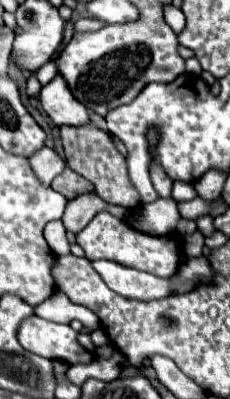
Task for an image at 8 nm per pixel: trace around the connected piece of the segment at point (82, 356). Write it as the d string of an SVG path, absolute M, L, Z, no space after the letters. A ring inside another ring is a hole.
M32 316L22 322L18 330L18 342L32 354L62 360L66 364L88 364L94 360L94 354L88 352L78 342L78 332L68 324L48 322L44 318Z

